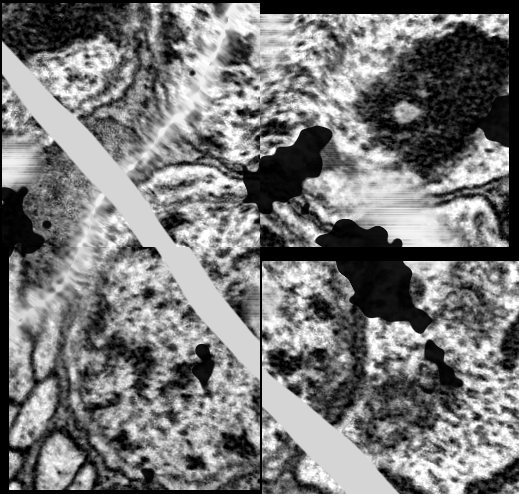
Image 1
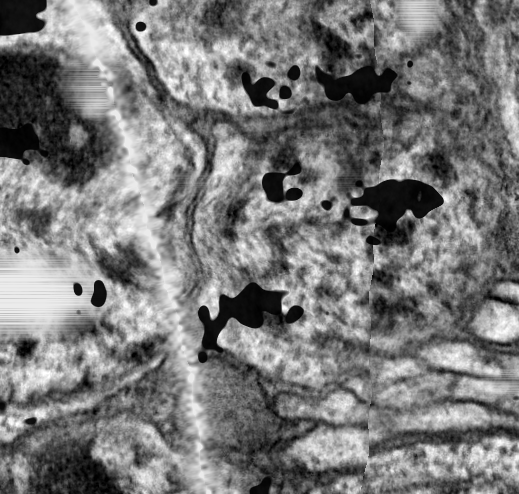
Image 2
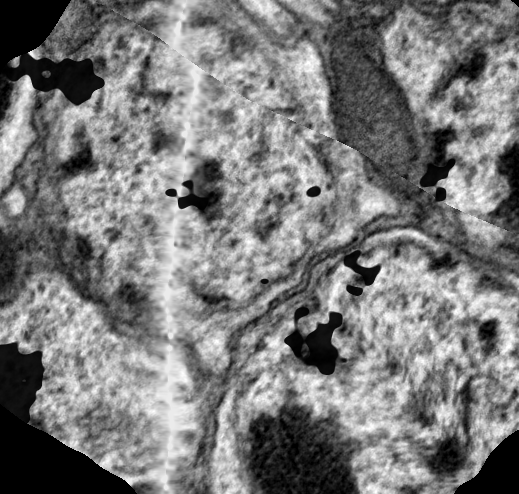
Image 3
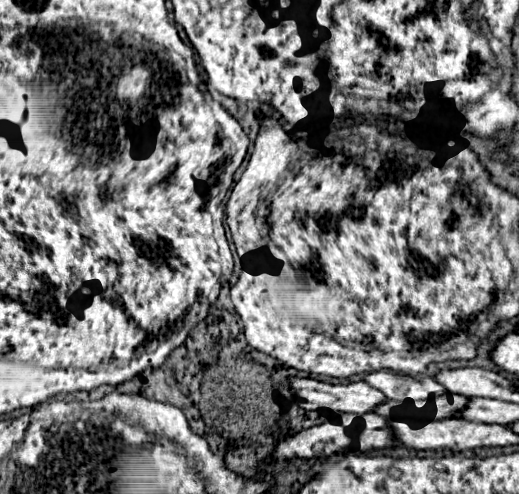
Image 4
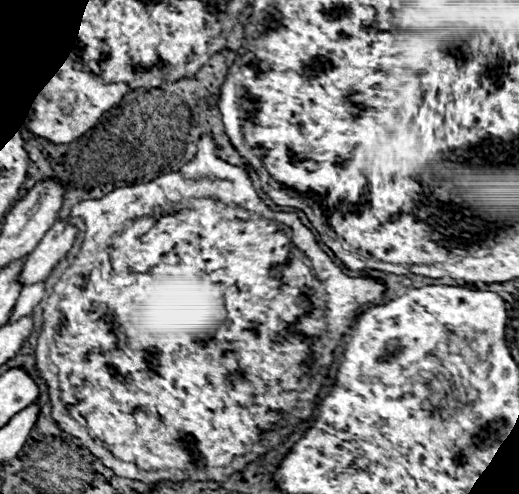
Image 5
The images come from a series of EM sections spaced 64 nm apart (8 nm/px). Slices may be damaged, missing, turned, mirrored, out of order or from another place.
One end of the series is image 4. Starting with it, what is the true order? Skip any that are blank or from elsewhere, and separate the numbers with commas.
4, 2, 1, 5, 3

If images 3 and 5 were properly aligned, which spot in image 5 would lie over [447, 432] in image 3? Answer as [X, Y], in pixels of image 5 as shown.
[432, 47]

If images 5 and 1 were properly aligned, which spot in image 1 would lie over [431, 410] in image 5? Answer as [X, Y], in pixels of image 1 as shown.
[463, 331]

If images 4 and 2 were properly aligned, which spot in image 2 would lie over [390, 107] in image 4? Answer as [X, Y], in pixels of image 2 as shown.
[346, 112]

